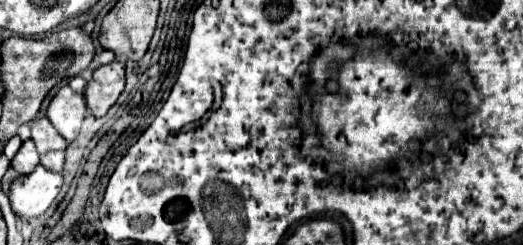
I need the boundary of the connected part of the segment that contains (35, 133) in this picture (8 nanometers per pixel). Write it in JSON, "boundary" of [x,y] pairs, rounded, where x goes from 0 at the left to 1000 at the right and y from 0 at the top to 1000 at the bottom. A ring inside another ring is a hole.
{"boundary":[[[73,482],[61,498],[61,571],[69,580],[69,612],[76,629],[122,612],[130,596],[130,580],[111,547],[111,531],[96,506],[92,482]]]}

